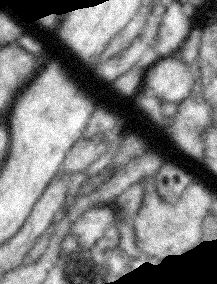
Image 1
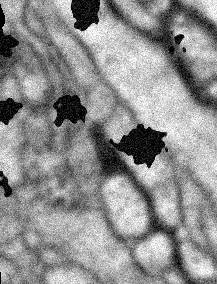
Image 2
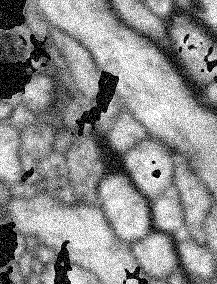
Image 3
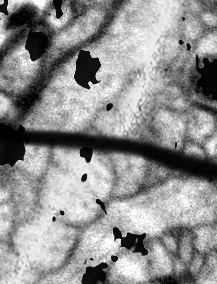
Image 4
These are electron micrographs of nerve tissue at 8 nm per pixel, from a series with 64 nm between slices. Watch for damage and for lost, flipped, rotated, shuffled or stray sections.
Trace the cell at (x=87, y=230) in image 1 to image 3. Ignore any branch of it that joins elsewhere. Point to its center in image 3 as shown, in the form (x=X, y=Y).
(x=39, y=93)

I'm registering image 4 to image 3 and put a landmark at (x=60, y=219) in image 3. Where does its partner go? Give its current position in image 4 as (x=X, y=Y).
(x=154, y=205)

